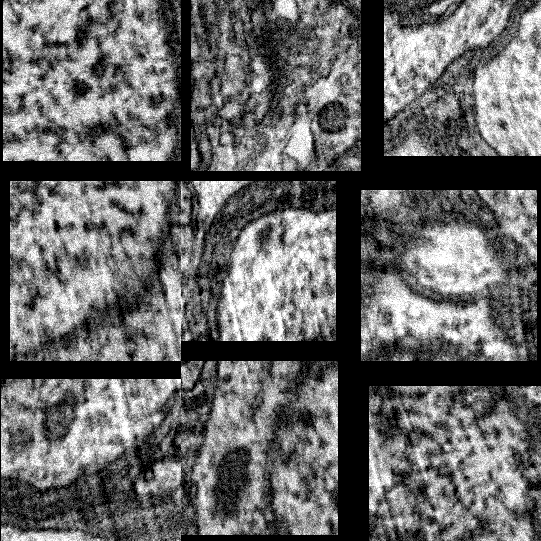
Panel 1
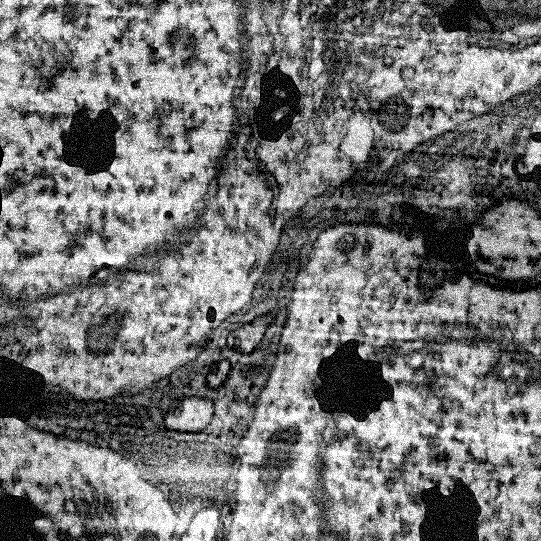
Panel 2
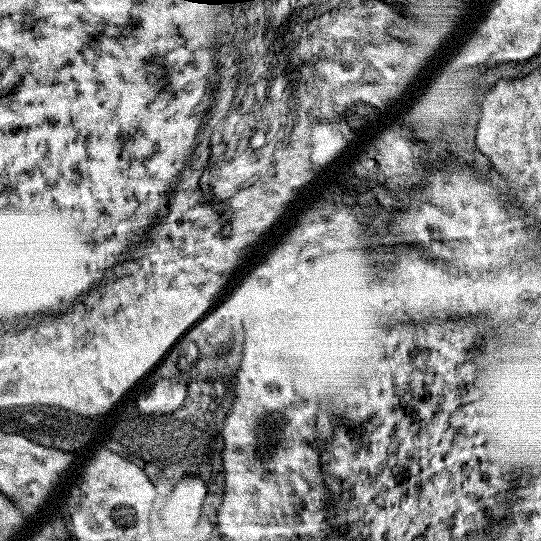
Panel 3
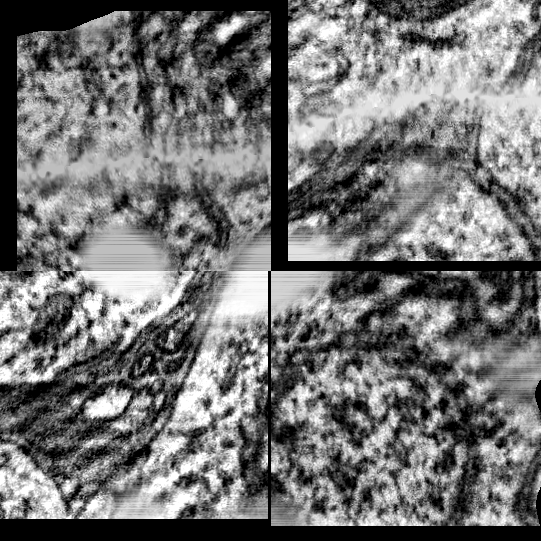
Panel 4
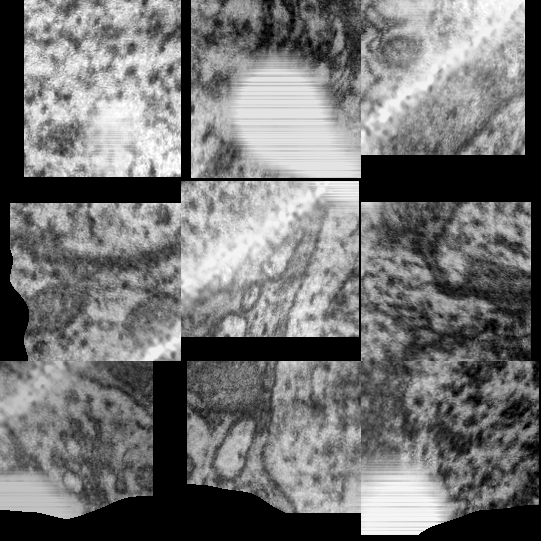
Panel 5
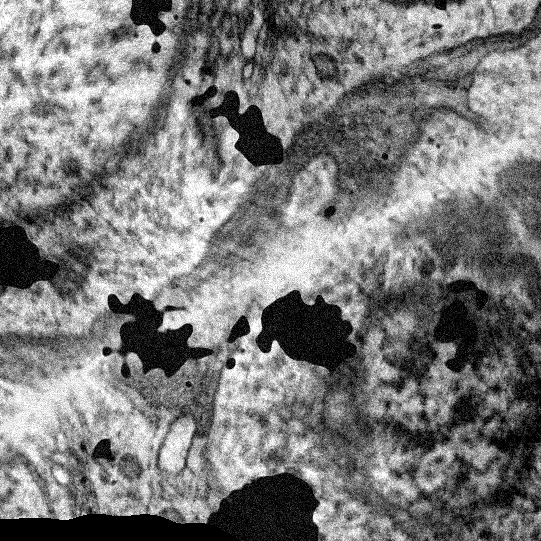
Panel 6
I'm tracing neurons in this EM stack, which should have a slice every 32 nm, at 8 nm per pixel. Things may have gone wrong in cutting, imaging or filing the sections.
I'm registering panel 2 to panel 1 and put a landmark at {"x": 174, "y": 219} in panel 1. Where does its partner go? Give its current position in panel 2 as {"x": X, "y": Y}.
{"x": 222, "y": 184}

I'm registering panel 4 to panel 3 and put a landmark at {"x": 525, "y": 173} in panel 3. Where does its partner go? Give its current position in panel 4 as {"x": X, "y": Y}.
{"x": 523, "y": 187}

